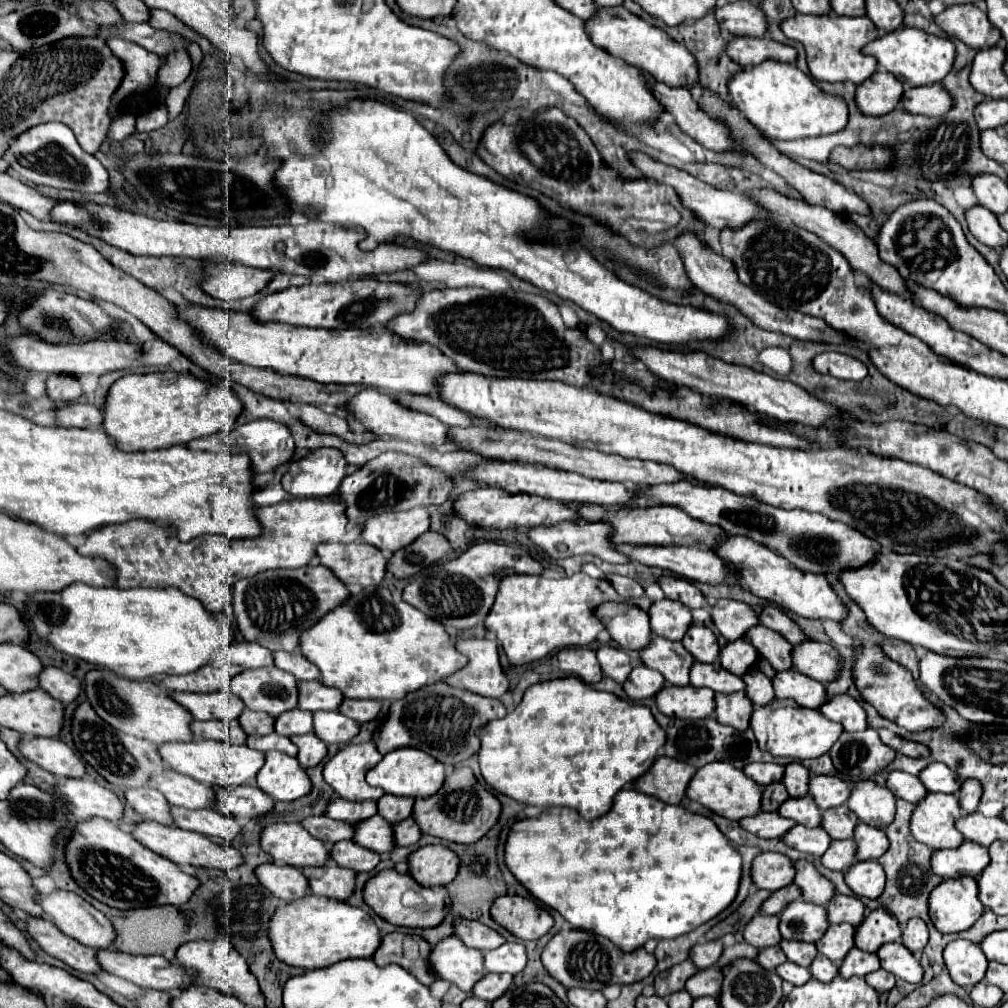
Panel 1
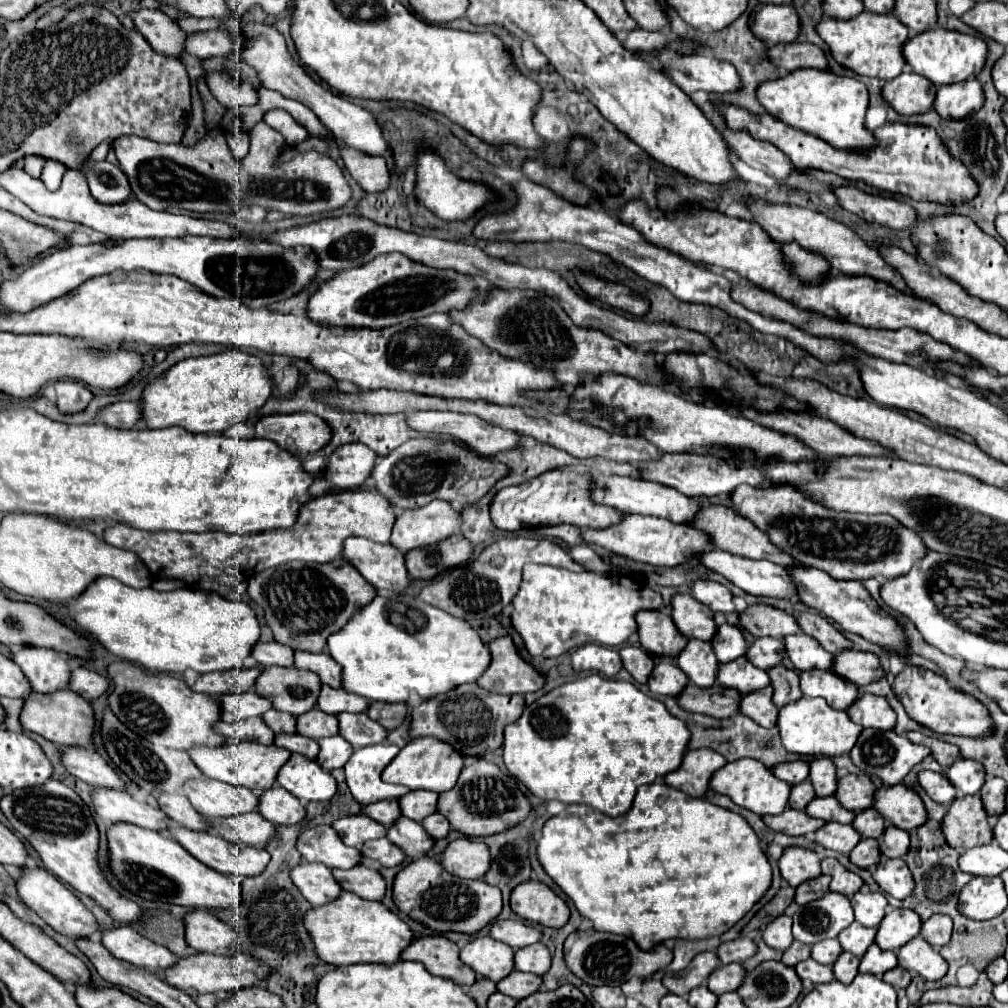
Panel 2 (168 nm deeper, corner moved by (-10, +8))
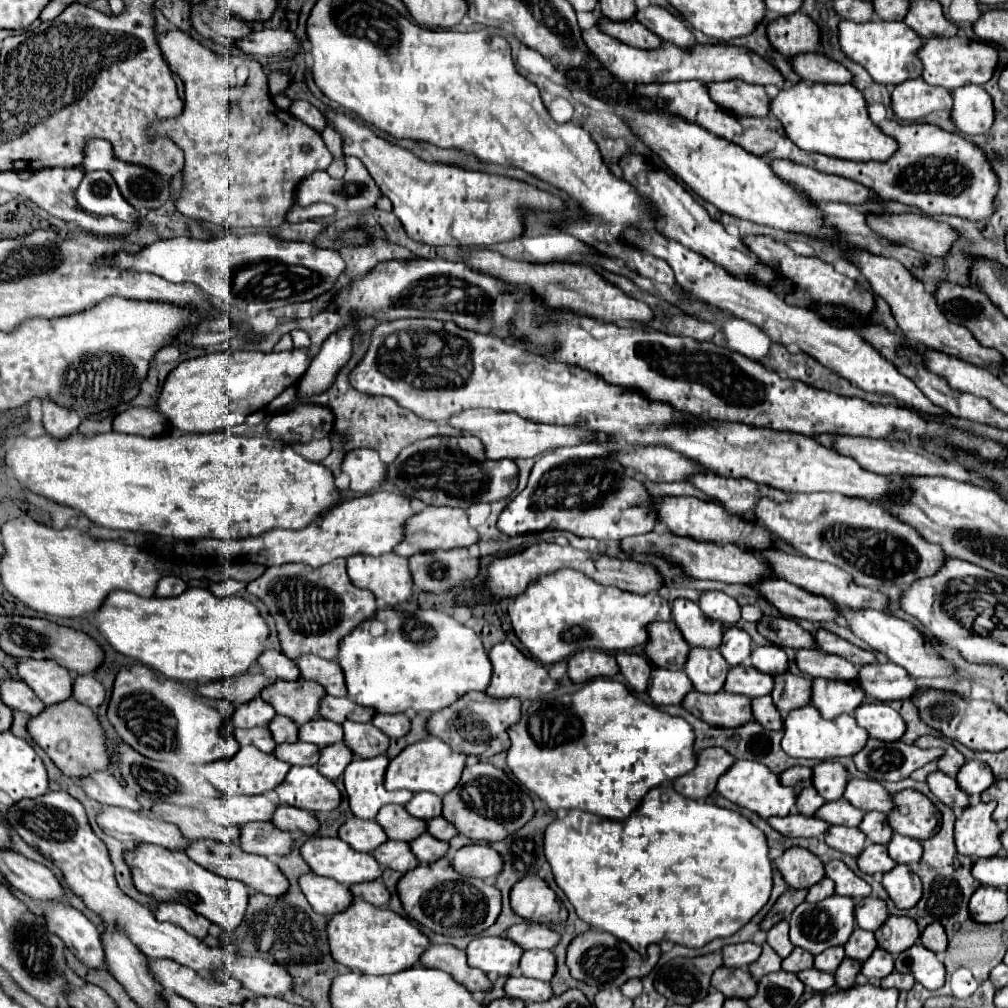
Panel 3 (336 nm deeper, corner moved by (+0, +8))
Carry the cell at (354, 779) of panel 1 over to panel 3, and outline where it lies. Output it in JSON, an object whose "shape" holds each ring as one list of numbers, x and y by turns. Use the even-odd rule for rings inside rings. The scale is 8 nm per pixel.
{"shape":[[380,754,376,758,354,758,344,770,344,788,354,816,372,820,384,804,404,806,412,798,408,790,388,792,384,788,386,766,388,756]]}

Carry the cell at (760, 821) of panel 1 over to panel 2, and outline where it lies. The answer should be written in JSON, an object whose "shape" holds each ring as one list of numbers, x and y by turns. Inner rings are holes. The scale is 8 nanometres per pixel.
{"shape":[[786,808,786,810,784,810,782,814,778,814,778,816,764,816,762,820,764,820,774,832,782,832,782,834,788,834,788,836,804,836,804,834,816,832,818,828,824,826,822,820,812,818,812,816,808,816,806,812,792,810,792,808]]}

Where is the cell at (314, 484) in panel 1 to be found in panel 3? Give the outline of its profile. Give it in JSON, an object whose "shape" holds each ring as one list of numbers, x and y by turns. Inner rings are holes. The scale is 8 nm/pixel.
{"shape":[[368,448,346,452,340,470,350,476,350,490,356,494,368,494,386,480,386,464]]}

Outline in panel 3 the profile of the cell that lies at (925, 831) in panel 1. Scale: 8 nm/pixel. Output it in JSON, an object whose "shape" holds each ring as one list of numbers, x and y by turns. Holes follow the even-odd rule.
{"shape":[[978,802,962,810,954,824,954,842,958,854,970,858,984,858,1002,854,1000,828,992,820,996,802]]}

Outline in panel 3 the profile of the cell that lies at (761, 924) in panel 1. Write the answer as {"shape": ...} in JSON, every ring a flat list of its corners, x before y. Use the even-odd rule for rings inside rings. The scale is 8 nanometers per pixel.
{"shape":[[778,922,776,926,772,926,768,930,768,938,766,942,772,946,772,950,780,956,780,958,786,958,790,952,792,952,792,942,788,940,788,922]]}

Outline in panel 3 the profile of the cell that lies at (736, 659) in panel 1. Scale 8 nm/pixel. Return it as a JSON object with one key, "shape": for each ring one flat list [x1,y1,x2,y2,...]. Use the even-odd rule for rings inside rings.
{"shape":[[756,646,750,658,752,666,764,674,782,674,788,668,788,656,780,646]]}

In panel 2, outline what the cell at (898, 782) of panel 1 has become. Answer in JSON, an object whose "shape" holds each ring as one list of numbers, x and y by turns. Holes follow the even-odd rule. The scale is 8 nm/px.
{"shape":[[930,770,920,772,918,782,922,782,920,786,926,790,926,794,940,804,952,804,958,798,952,782,940,772,930,772]]}

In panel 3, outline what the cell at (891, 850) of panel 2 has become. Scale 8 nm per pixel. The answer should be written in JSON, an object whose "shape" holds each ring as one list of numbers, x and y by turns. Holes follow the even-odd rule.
{"shape":[[894,834,892,842,888,842,888,854,898,864,916,864,922,856,922,846,914,838]]}

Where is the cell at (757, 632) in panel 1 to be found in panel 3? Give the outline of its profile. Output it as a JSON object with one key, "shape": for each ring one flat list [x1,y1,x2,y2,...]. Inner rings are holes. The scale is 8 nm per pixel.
{"shape":[[820,648,812,650,796,650,796,666,802,674,810,678,826,678,826,680,856,680,858,668,848,660,822,652]]}

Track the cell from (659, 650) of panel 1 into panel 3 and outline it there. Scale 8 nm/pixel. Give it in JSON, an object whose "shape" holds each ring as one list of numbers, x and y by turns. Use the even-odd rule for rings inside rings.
{"shape":[[690,648,684,672,698,692,718,692,726,680,728,664,718,650]]}

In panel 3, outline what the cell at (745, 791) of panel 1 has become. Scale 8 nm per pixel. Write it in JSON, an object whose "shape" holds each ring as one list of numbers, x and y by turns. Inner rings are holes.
{"shape":[[736,760,716,782,716,792,722,794,726,800,748,808,752,812,756,812,762,818,770,818,770,816,786,816,790,814,794,802,796,802,796,794,798,790,792,790,788,786,780,784,780,778,776,774,772,774,766,766,762,766,760,762,752,762,752,760]]}

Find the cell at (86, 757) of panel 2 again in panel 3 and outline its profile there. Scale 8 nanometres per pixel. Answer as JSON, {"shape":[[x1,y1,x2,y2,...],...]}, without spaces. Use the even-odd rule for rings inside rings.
{"shape":[[92,772,88,778,80,778,82,790,100,804,122,806,128,810,140,810,140,804,124,790,124,786,108,772]]}

